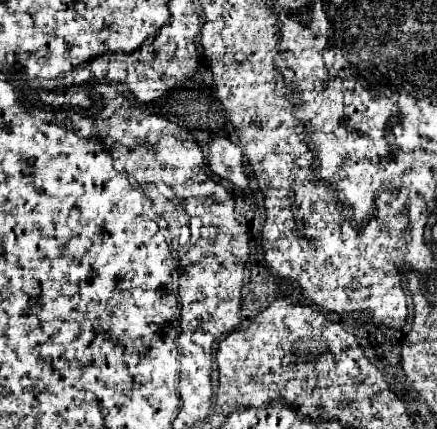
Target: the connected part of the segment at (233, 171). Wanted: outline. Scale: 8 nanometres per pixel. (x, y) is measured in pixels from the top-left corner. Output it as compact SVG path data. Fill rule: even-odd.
M213 139L209 143L209 169L239 189L247 189L249 185L243 169L243 151L229 139Z

